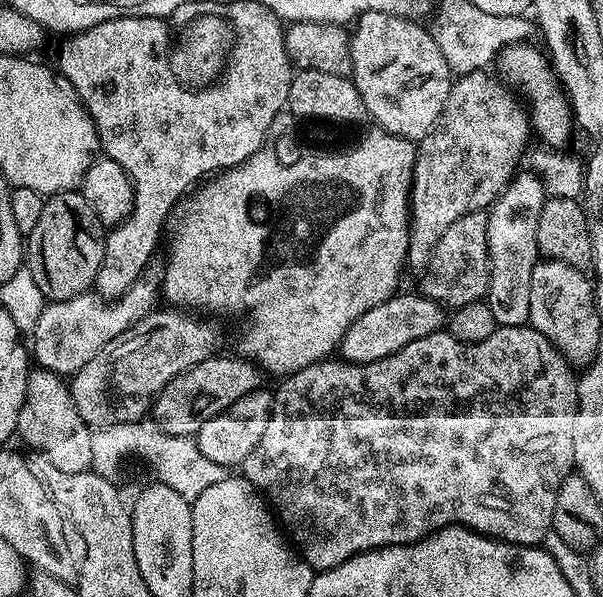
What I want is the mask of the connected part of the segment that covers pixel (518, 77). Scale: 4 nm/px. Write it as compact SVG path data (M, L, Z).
M515 42L507 45L498 54L496 69L514 88L519 88L530 99L530 116L518 96L502 80L489 80L485 71L459 75L451 83L450 93L444 102L444 110L440 110L440 118L432 126L425 138L417 141L414 154L414 176L410 179L410 237L406 264L409 267L425 269L430 251L436 246L440 234L456 222L456 218L464 218L469 212L481 212L489 209L498 196L506 189L506 185L514 179L519 171L518 159L530 140L530 120L539 136L548 146L560 146L570 136L572 129L572 113L558 83L553 68L548 63L548 56L541 47L533 48L530 42Z

